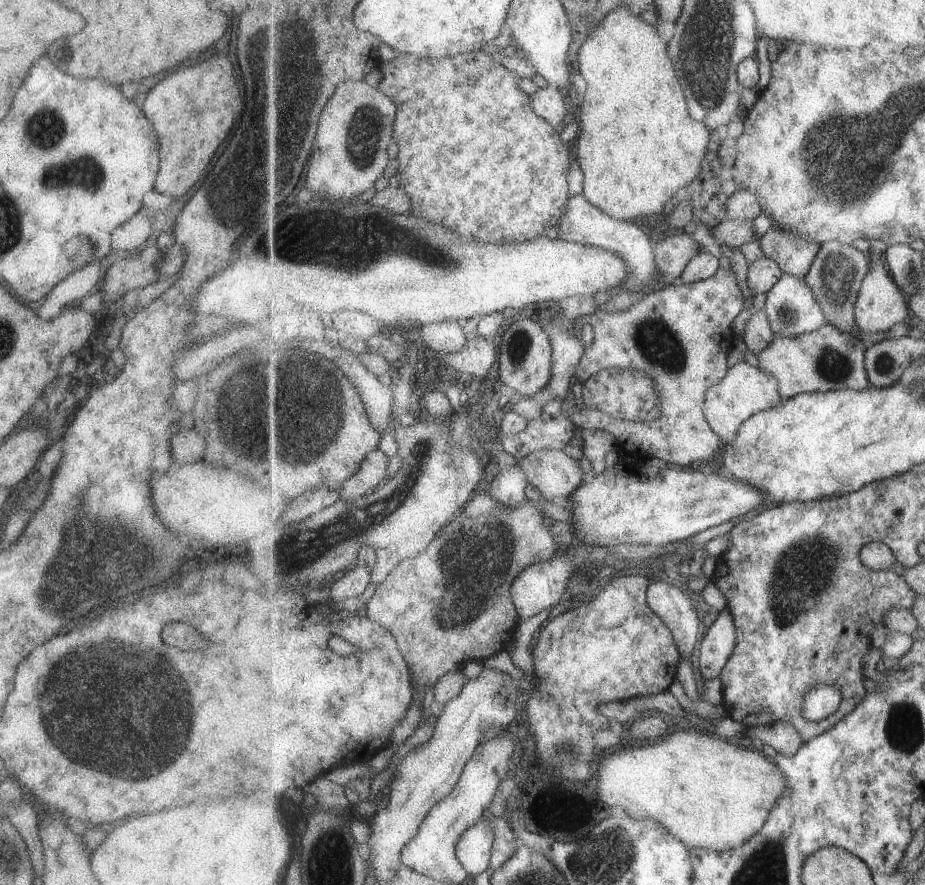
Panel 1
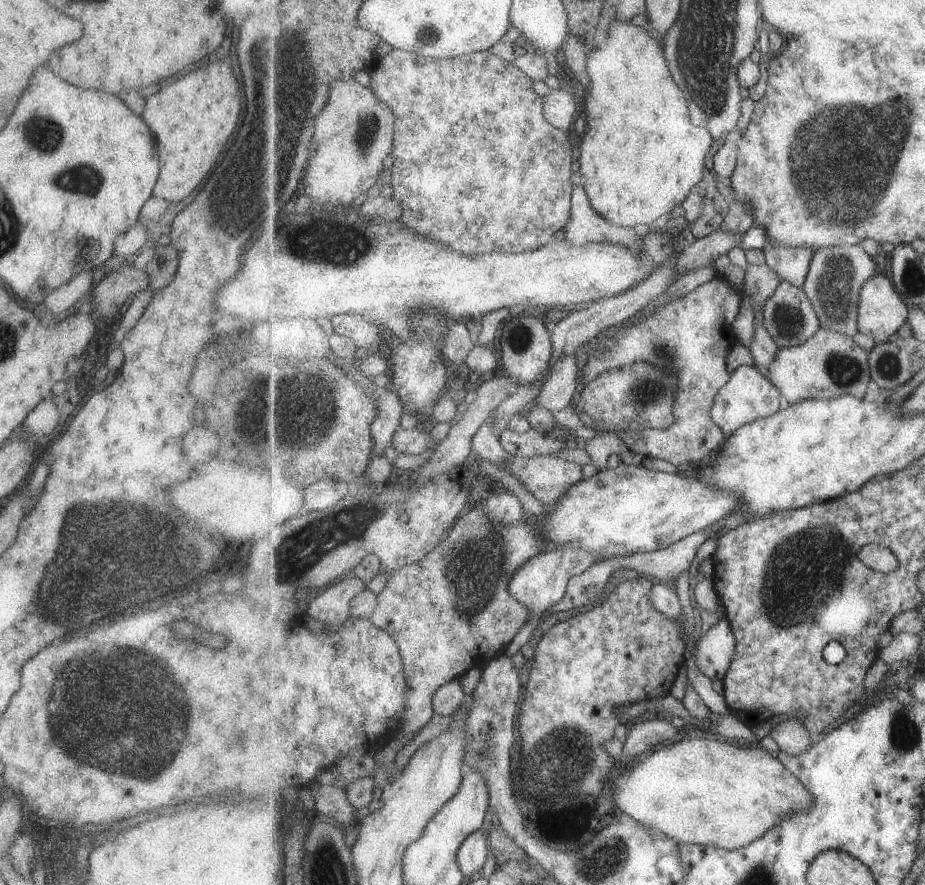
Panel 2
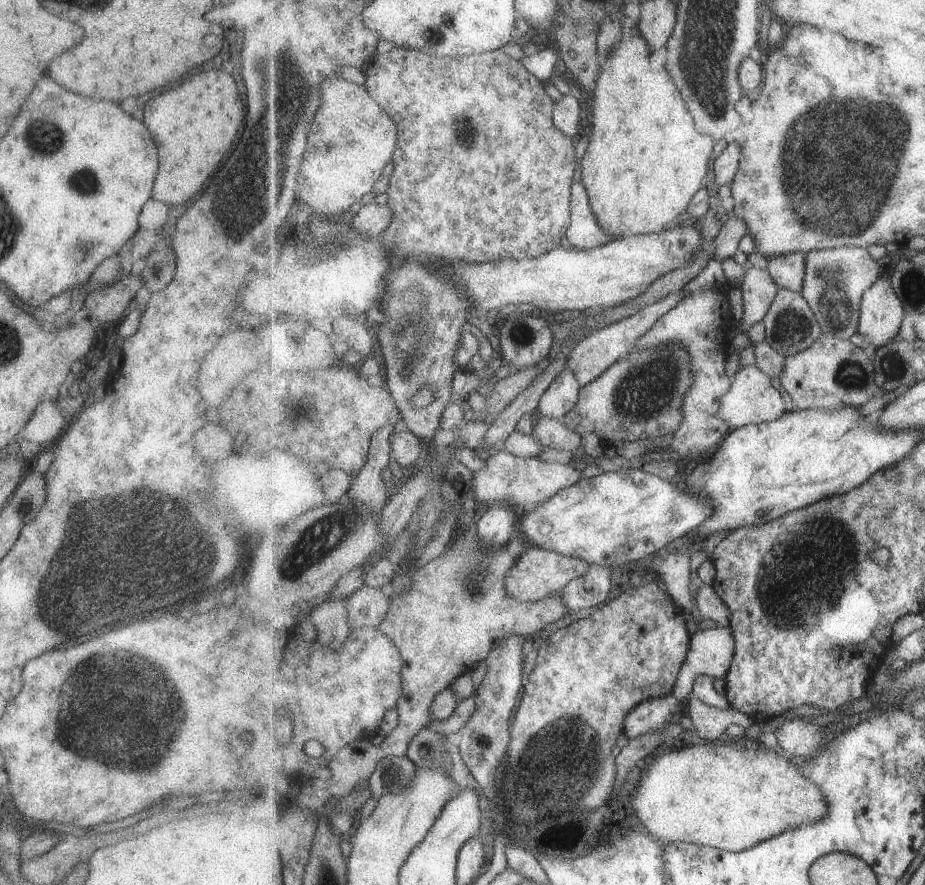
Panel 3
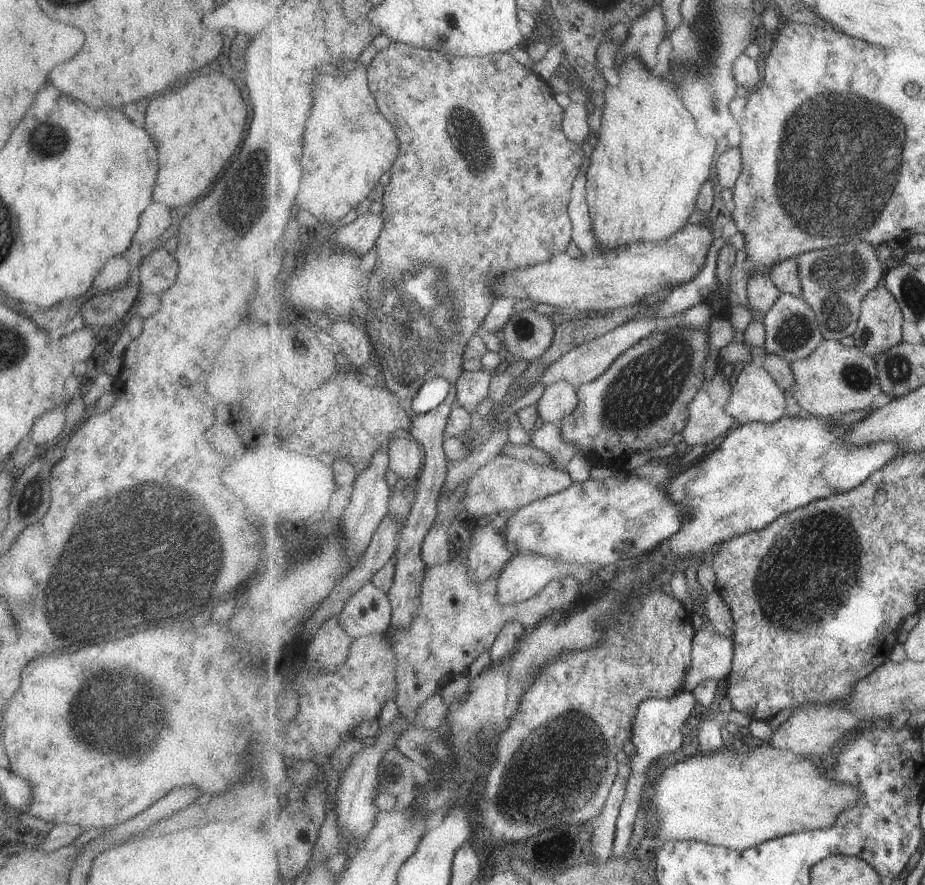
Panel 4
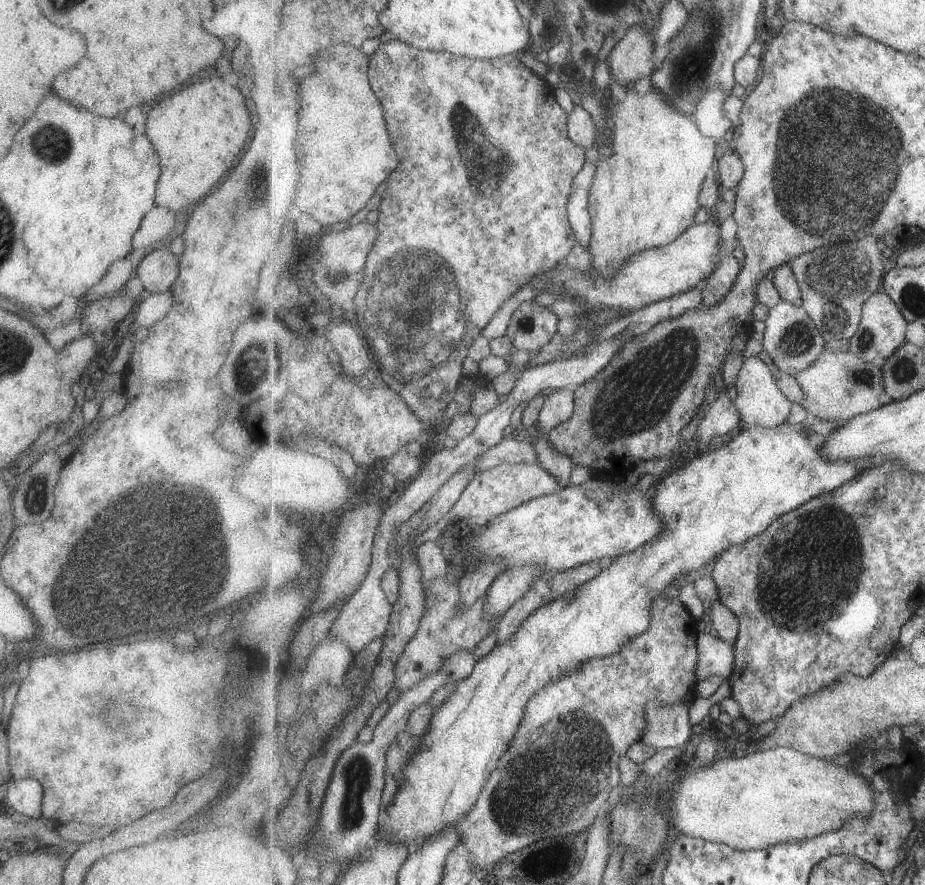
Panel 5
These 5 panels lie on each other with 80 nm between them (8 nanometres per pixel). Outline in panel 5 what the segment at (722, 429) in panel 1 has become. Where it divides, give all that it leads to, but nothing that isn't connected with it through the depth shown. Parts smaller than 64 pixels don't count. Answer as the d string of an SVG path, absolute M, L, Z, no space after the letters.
M757 356L747 358L737 375L735 387L737 398L734 403L741 415L743 426L760 426L772 429L787 423L793 402L782 391L779 381L773 376L773 370L769 368L767 362L763 362Z

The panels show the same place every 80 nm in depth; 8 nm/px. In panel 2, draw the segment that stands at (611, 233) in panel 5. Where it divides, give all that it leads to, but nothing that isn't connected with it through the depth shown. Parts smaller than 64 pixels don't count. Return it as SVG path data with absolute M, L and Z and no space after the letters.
M612 21L610 24L610 34L607 40L599 40L599 46L595 49L588 60L588 71L591 79L591 89L589 97L585 100L586 126L584 133L577 140L581 155L576 160L578 169L582 173L583 185L591 204L602 214L608 221L611 221L615 226L633 227L639 230L652 229L655 225L660 224L664 219L672 223L674 216L678 214L679 206L690 192L693 192L699 182L705 178L705 162L707 162L707 154L709 148L713 146L715 138L712 132L705 127L699 127L694 123L691 116L691 111L688 105L687 97L682 88L679 88L677 81L674 79L669 63L666 59L664 47L656 36L651 36L647 30L634 26L629 21Z

